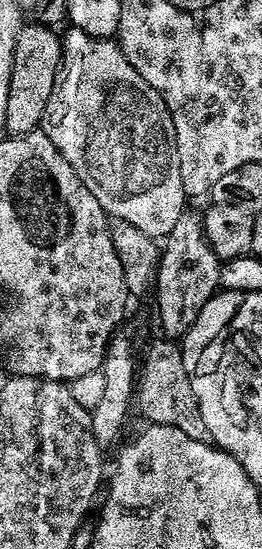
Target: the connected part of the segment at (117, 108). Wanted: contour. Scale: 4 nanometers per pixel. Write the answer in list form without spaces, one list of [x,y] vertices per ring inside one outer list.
[[[74,27],[68,28],[68,30],[68,33],[64,32],[61,37],[63,64],[58,77],[55,78],[53,95],[49,95],[49,103],[45,107],[41,131],[53,143],[53,147],[57,147],[57,151],[61,151],[61,155],[65,155],[69,167],[73,167],[73,171],[77,171],[77,179],[81,179],[81,183],[85,183],[85,187],[89,187],[93,199],[97,199],[97,203],[101,203],[101,207],[108,215],[117,221],[133,223],[133,227],[137,227],[137,231],[150,237],[166,238],[167,233],[173,231],[177,219],[181,219],[181,215],[185,212],[186,205],[183,204],[188,204],[189,201],[186,191],[181,187],[181,159],[177,159],[177,139],[175,138],[173,119],[169,115],[169,107],[165,107],[165,99],[161,99],[158,91],[149,87],[149,83],[145,83],[145,79],[141,79],[137,67],[133,67],[133,63],[129,63],[129,59],[125,59],[122,49],[114,40],[94,37]]]

